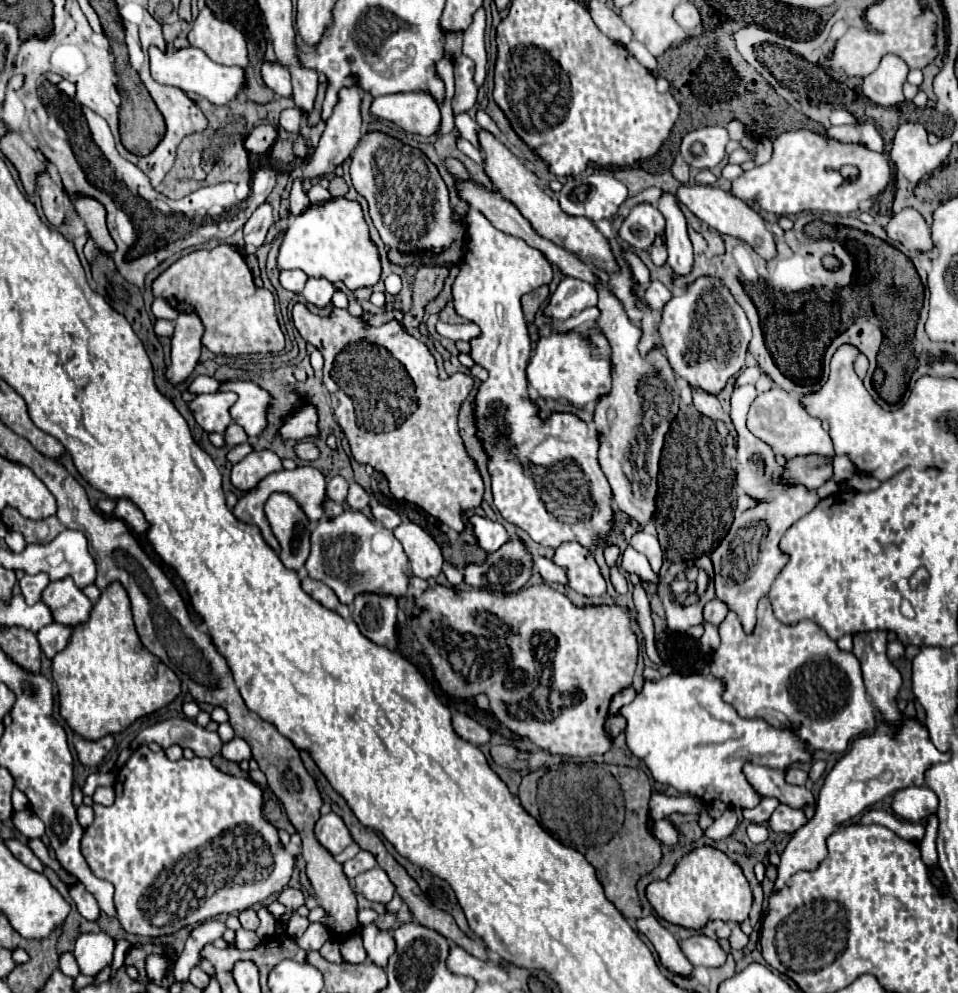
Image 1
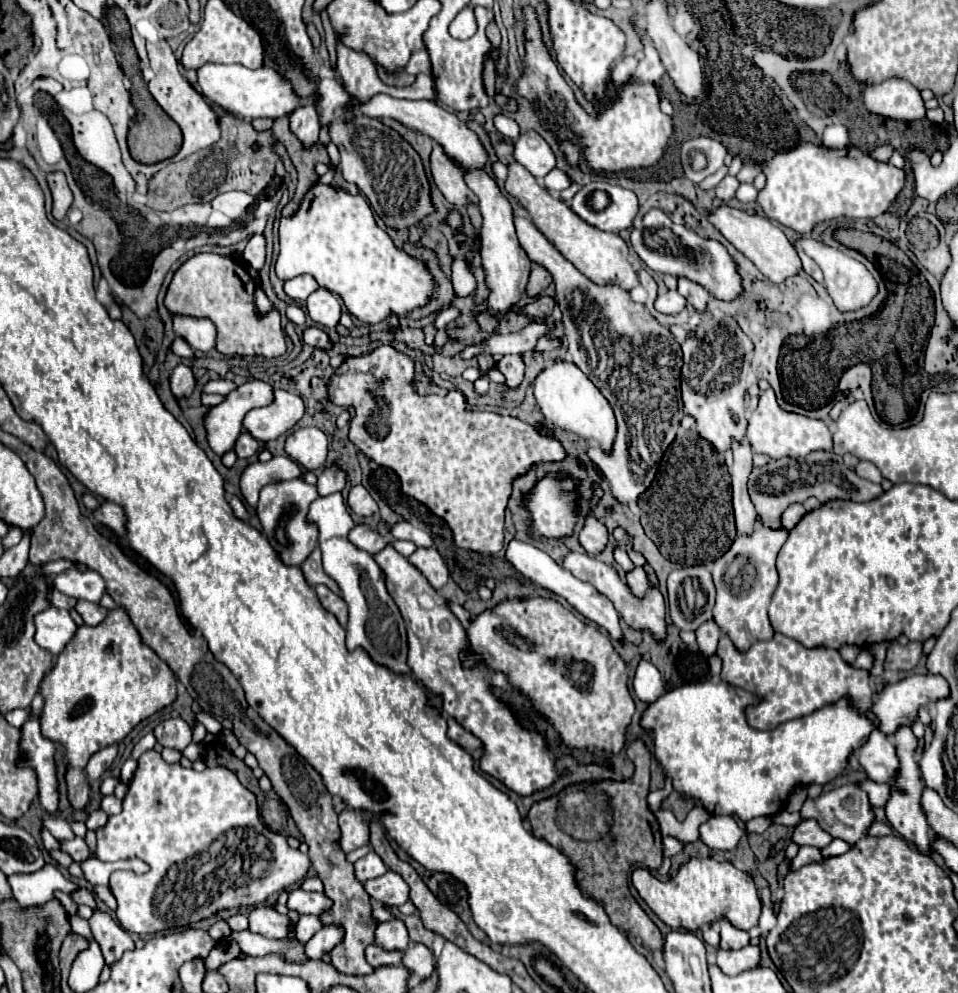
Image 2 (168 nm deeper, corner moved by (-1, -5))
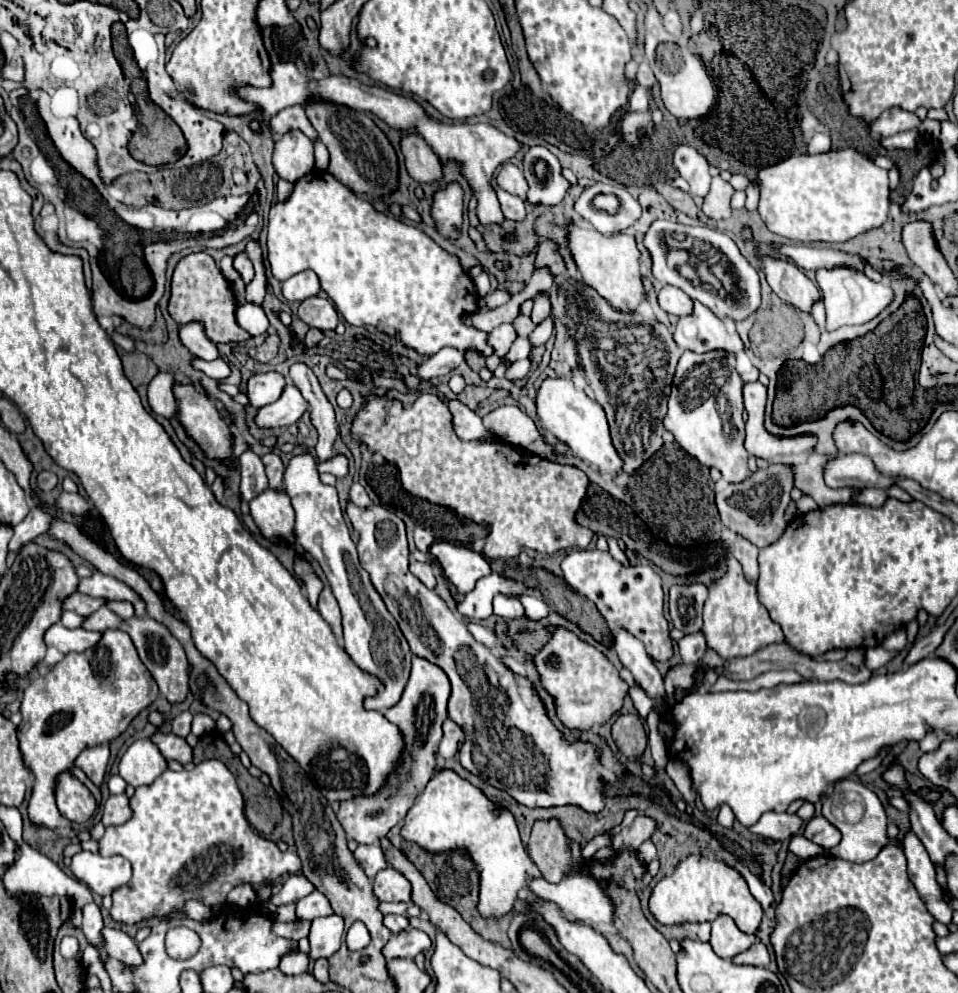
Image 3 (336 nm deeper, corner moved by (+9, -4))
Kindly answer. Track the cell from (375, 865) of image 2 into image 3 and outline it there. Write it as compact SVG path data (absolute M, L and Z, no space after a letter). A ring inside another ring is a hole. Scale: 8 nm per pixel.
M359 845L353 855L369 879L373 879L377 875L377 871L387 867L387 861L385 861L379 845Z

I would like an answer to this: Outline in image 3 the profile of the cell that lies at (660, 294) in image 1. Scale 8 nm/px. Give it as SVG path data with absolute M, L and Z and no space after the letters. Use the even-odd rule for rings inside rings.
M665 285L659 291L657 299L659 299L659 307L663 311L667 311L669 315L677 315L677 317L689 313L691 307L693 307L691 299L679 287L673 287L673 285Z

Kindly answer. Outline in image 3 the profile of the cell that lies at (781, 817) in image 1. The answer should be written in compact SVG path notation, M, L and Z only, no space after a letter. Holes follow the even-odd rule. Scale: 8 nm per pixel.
M815 815L805 825L803 837L809 839L809 841L813 841L813 843L817 843L823 849L831 849L831 847L835 847L841 841L841 833L827 819L823 819L821 815Z

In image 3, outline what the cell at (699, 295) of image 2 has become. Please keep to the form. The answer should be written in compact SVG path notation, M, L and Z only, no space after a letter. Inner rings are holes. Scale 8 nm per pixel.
M693 301L693 311L685 317L679 317L675 331L673 331L675 343L681 349L689 349L695 353L713 351L719 347L731 347L725 351L737 353L741 349L739 339L733 343L733 337L727 333L723 323L717 315L713 315L703 303Z

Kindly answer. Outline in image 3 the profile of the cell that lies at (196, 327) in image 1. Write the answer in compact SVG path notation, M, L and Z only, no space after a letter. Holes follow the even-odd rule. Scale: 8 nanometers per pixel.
M157 373L153 377L153 381L149 383L149 405L151 409L161 415L161 417L167 417L171 419L177 411L177 399L175 399L175 393L173 393L173 385L175 385L175 377L173 373Z

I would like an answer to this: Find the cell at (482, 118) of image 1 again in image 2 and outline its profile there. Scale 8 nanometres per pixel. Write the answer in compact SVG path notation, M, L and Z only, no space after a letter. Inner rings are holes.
M551 170L547 176L545 176L545 186L549 188L549 190L557 190L557 192L561 192L561 190L565 190L565 188L569 188L573 184L573 180L563 172L563 170Z

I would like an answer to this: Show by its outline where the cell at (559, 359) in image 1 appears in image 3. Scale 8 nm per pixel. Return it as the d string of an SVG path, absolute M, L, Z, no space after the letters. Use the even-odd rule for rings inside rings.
M563 377L543 379L535 397L535 405L537 405L539 425L551 435L555 435L559 441L565 441L575 457L591 465L597 465L601 471L609 473L611 477L619 475L621 459L611 443L605 411L597 401L589 399L585 391L577 389L571 379L563 379Z

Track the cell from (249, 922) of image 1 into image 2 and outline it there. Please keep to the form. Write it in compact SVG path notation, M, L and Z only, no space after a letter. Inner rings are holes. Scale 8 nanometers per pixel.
M255 906L249 914L249 930L265 938L287 938L291 926L289 916L275 912L271 906Z

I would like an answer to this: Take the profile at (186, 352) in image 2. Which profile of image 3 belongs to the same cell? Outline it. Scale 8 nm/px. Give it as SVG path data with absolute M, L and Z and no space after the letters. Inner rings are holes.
M191 357L191 365L193 369L203 371L207 377L211 379L225 379L229 375L229 365L223 359L213 359L213 361L205 361L199 357Z

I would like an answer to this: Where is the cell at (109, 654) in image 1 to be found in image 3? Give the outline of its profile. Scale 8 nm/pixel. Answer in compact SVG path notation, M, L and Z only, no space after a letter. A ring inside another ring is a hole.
M109 629L103 631L101 637L101 643L89 651L67 653L49 669L49 673L31 679L23 691L23 721L17 727L17 735L23 761L35 775L35 785L29 799L29 817L33 823L51 829L85 829L87 823L69 823L69 819L57 811L53 793L43 791L51 791L47 787L53 787L61 773L73 771L73 775L85 783L95 797L99 797L99 789L89 783L87 775L79 767L75 767L77 755L85 747L117 739L129 727L133 717L159 697L157 683L141 663L129 635L119 629Z

